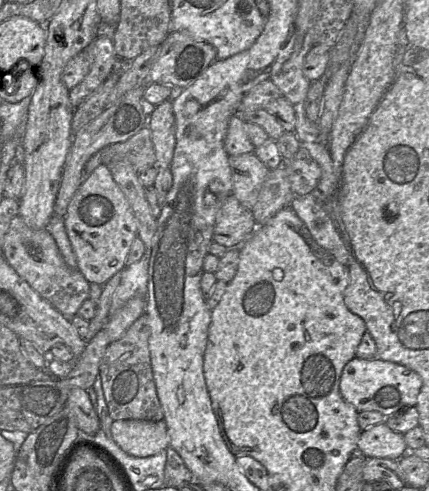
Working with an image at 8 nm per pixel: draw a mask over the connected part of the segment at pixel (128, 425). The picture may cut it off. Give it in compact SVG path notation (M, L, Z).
M164 419L115 420L111 424L111 435L124 452L137 458L156 455L169 447L169 434Z

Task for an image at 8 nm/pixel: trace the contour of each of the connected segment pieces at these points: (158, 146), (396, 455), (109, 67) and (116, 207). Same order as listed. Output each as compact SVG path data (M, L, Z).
M171 99L165 100L154 108L148 117L147 126L151 131L156 165L169 167L176 145L176 123Z
M382 422L361 431L358 451L365 457L399 460L408 452L404 435Z
M97 36L83 51L90 55L90 71L83 81L69 92L69 99L74 108L107 79L114 71L118 59L110 36Z
M103 163L84 177L68 206L64 225L78 270L88 282L99 285L104 285L125 268L131 245L138 235L132 208L110 169Z

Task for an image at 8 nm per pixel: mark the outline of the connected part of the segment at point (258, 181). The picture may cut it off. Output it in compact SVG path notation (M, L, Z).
M255 152L231 155L229 165L232 173L232 193L243 206L252 210L270 170L260 161Z

